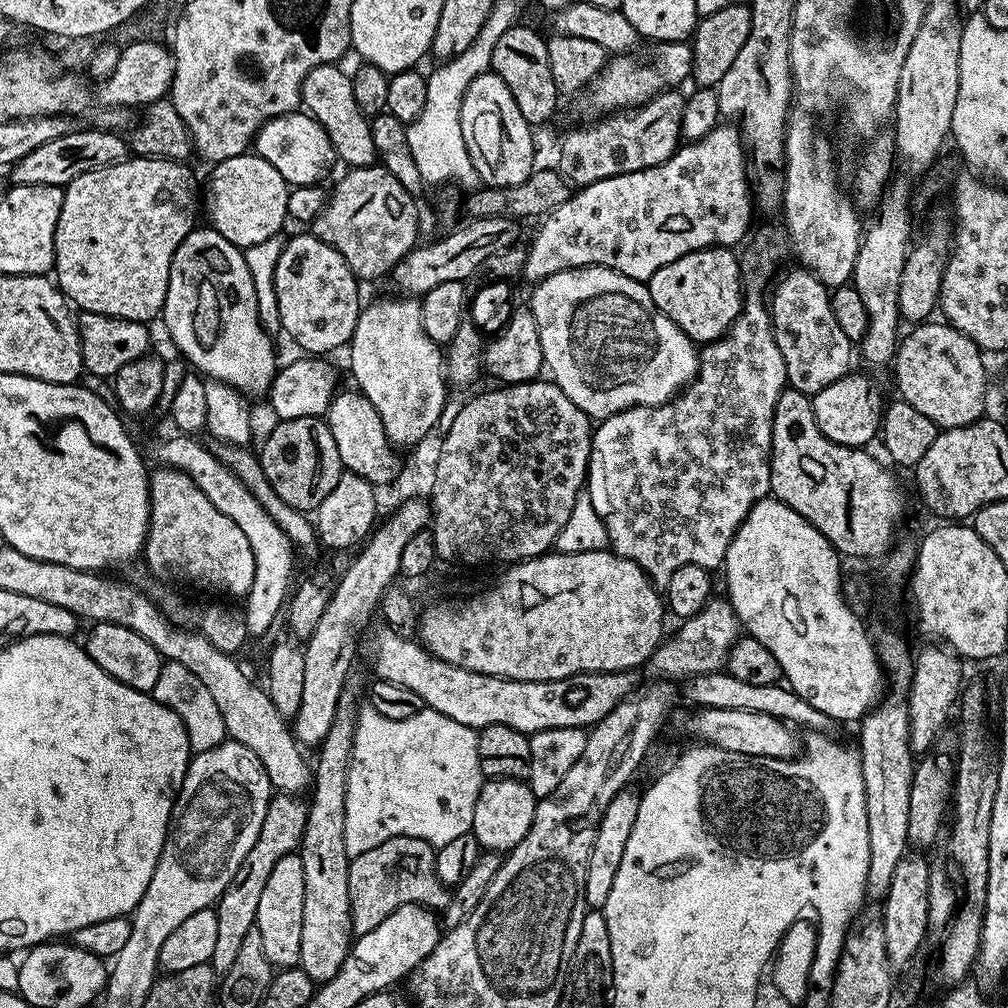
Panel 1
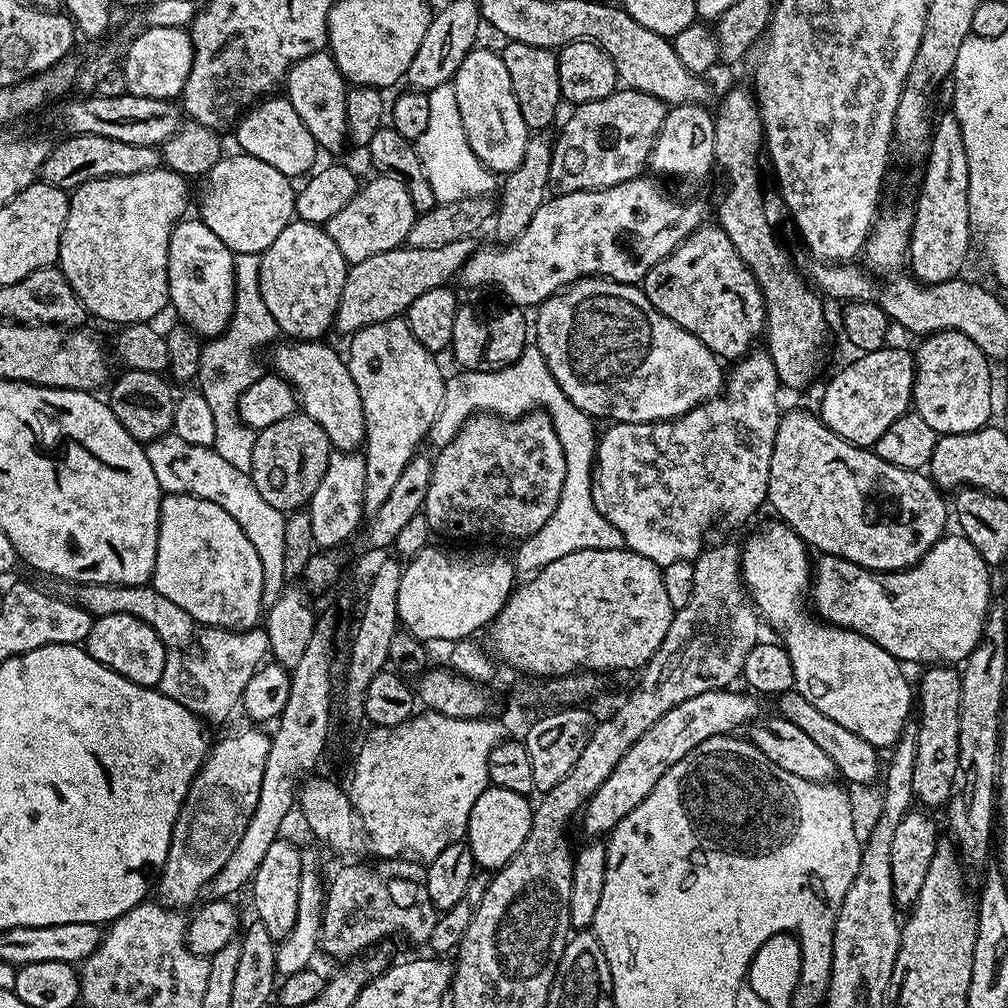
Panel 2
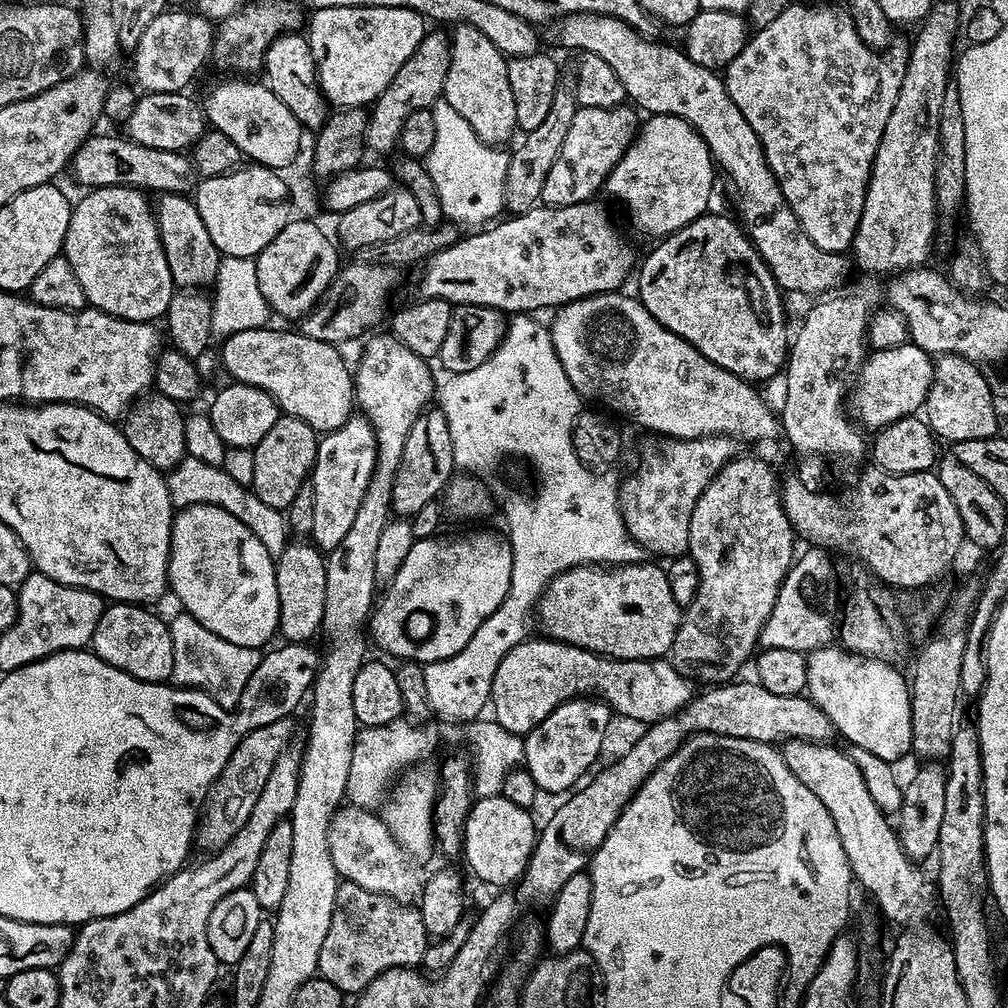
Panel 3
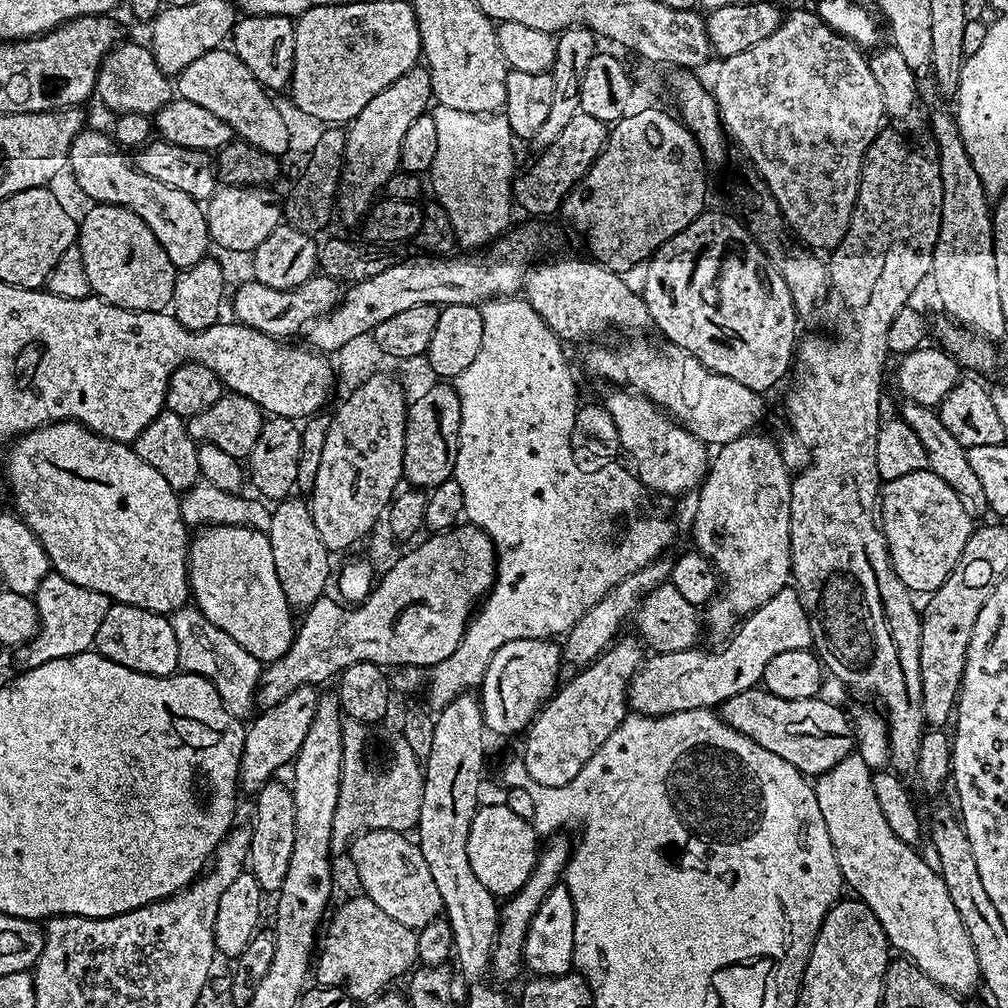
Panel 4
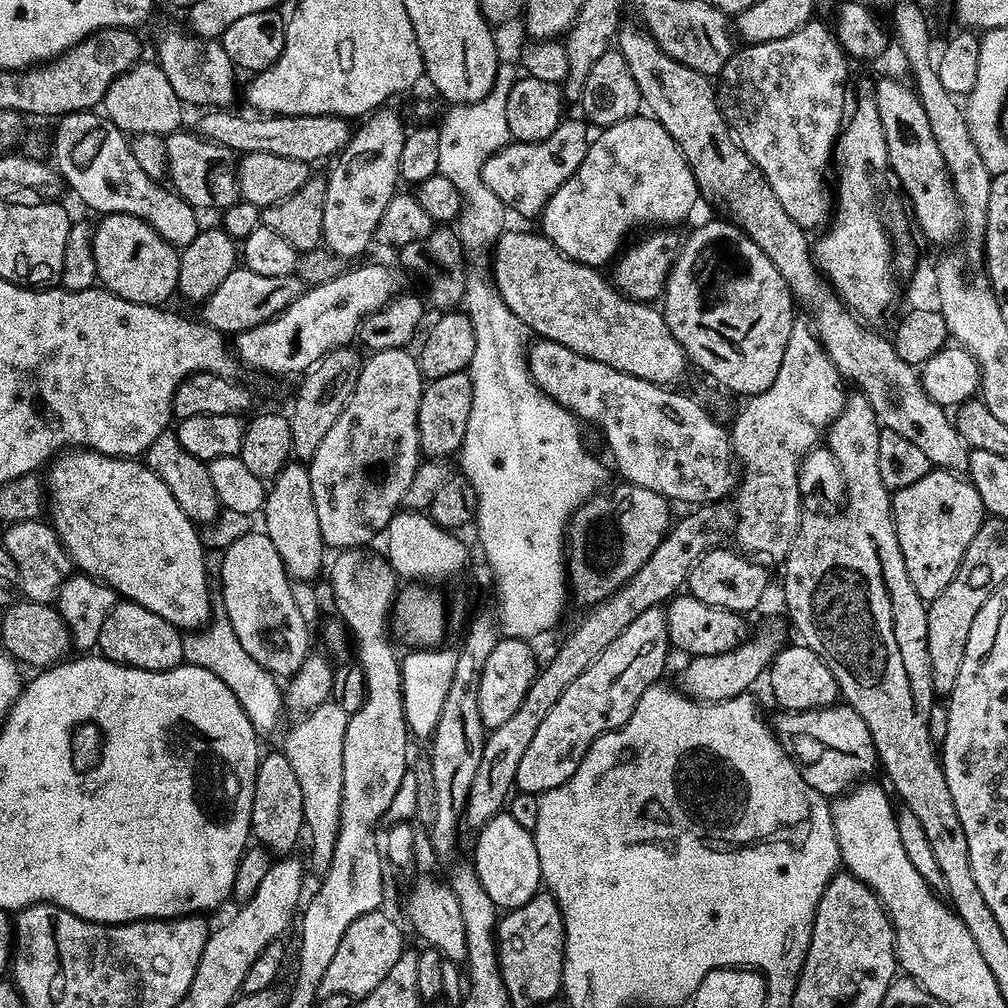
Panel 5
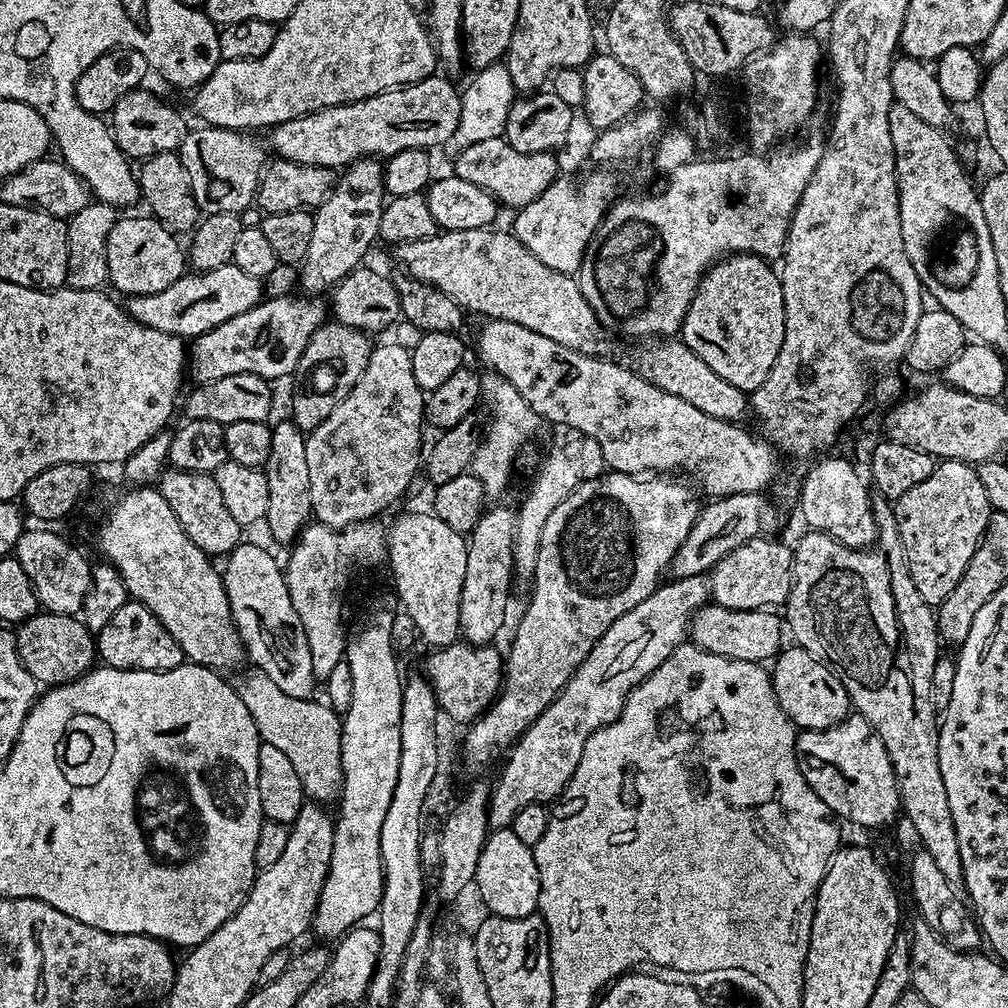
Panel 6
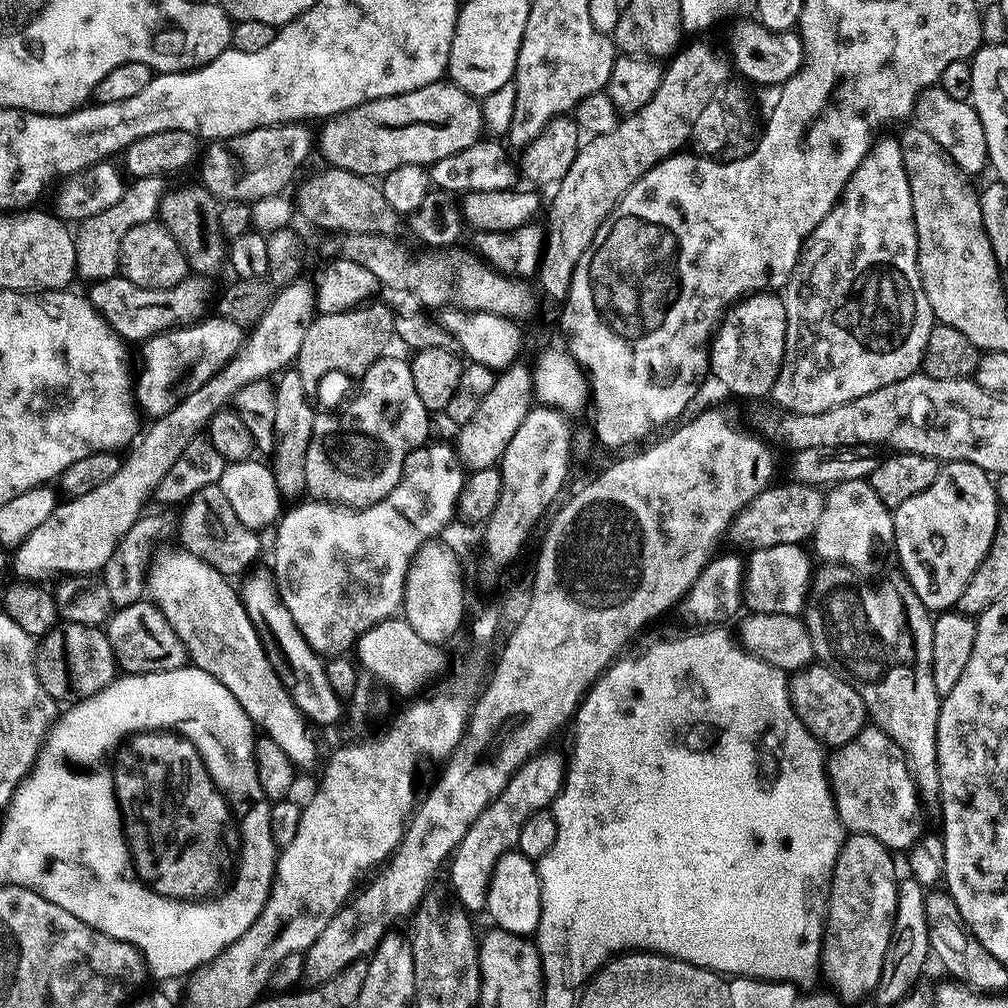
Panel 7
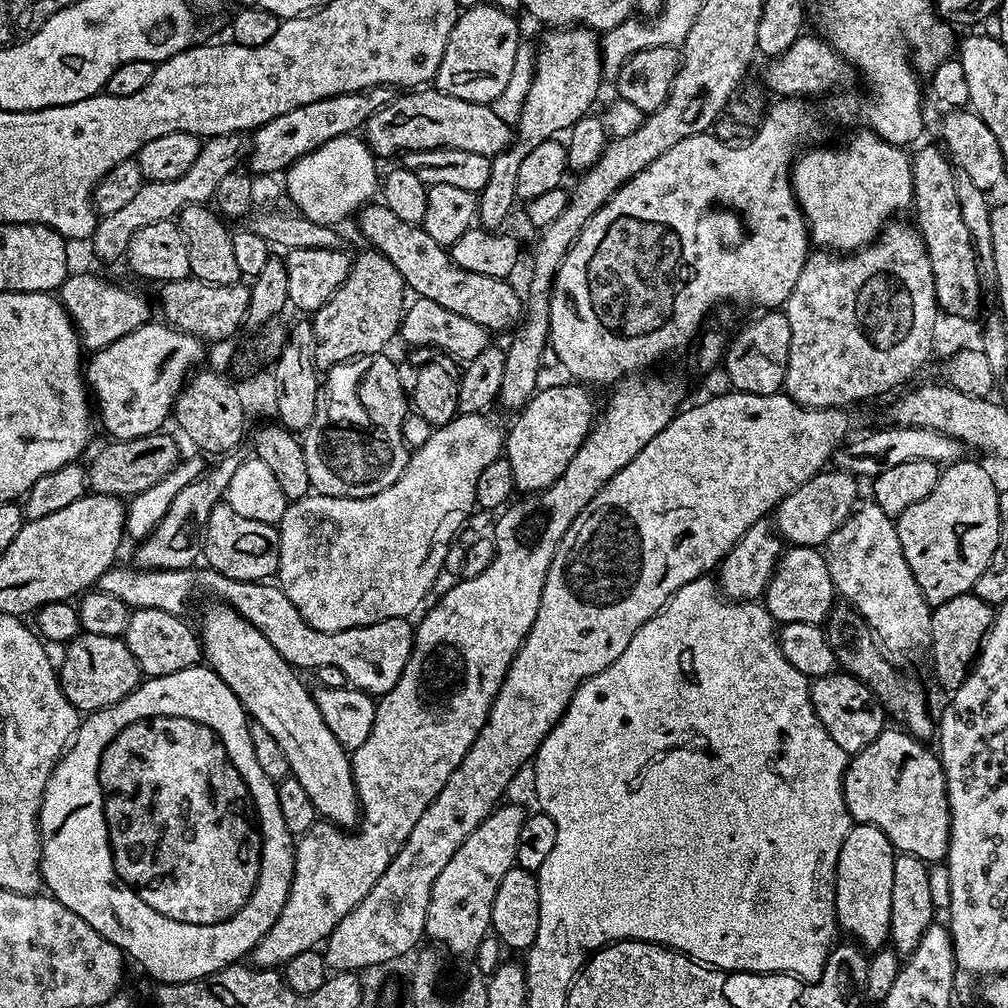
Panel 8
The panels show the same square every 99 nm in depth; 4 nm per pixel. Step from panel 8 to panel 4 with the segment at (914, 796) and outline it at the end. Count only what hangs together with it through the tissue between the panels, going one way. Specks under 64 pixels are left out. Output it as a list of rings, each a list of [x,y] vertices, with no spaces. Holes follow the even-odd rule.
[[[763,686],[734,694],[725,704],[721,704],[718,715],[725,724],[740,734],[746,734],[758,746],[786,758],[790,766],[809,778],[815,778],[838,766],[842,758],[853,755],[856,748],[854,724],[842,709],[825,698],[798,698],[787,700]]]

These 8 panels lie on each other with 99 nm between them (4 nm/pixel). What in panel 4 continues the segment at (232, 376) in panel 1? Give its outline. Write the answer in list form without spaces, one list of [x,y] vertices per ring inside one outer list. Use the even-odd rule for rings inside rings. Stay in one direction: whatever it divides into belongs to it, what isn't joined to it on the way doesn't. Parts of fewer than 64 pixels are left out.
[[[85,130],[76,135],[70,146],[68,168],[77,186],[89,196],[89,201],[117,204],[138,214],[138,218],[154,230],[154,238],[158,238],[166,250],[166,258],[170,258],[177,270],[192,267],[207,257],[210,252],[207,218],[198,201],[182,190],[166,186],[166,182],[150,178],[150,174],[142,174],[135,163],[123,155],[127,156],[107,131]]]

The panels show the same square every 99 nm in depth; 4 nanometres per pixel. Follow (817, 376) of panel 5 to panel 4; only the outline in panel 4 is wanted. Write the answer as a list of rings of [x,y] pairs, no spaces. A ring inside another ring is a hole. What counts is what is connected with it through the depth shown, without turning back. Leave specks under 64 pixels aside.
[[[749,434],[742,438],[734,438],[734,442],[726,442],[715,449],[708,466],[708,474],[704,477],[698,489],[698,495],[700,495],[700,497],[696,500],[696,513],[692,516],[692,536],[696,539],[696,544],[694,544],[695,551],[701,552],[701,554],[716,567],[716,575],[720,583],[716,595],[708,601],[702,612],[702,624],[706,629],[706,636],[709,636],[712,640],[720,640],[719,642],[731,640],[733,632],[740,627],[741,621],[744,621],[754,610],[758,610],[758,606],[770,602],[770,598],[774,598],[774,594],[778,594],[778,590],[789,587],[790,577],[792,575],[790,494],[792,493],[793,477],[788,471],[786,462],[782,462],[782,454],[780,453],[781,445],[779,443],[775,444],[768,436],[756,435],[757,434]]]

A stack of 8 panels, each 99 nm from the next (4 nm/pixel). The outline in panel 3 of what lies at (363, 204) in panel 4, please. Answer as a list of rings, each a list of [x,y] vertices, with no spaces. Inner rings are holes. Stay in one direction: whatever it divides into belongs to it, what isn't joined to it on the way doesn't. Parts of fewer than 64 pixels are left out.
[[[425,31],[418,50],[414,54],[410,54],[410,58],[406,58],[402,70],[398,70],[398,74],[394,74],[390,86],[386,86],[384,93],[371,105],[368,129],[364,139],[369,153],[388,151],[391,153],[397,147],[402,124],[406,122],[406,118],[410,118],[410,114],[414,114],[414,110],[431,108],[437,100],[443,97],[446,70],[450,70],[451,49],[452,42],[447,31]]]

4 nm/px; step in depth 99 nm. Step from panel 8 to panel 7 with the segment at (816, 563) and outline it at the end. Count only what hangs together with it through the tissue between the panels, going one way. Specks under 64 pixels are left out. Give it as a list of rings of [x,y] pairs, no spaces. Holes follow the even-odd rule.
[[[783,544],[749,551],[744,569],[744,608],[748,612],[800,616],[808,606],[814,579],[813,557],[799,544]]]

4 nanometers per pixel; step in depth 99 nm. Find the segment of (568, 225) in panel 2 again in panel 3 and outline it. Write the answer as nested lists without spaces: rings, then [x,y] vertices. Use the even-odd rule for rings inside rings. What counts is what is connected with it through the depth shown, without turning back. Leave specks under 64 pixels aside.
[[[590,199],[561,208],[537,206],[528,212],[509,215],[509,220],[501,219],[483,230],[465,235],[454,246],[443,248],[424,261],[419,295],[425,300],[445,300],[453,306],[473,304],[496,308],[505,314],[536,314],[539,308],[555,310],[564,307],[569,300],[623,289],[628,275],[631,272],[633,275],[637,267],[638,256],[636,260],[635,250],[624,241],[611,214],[596,203],[595,199]]]

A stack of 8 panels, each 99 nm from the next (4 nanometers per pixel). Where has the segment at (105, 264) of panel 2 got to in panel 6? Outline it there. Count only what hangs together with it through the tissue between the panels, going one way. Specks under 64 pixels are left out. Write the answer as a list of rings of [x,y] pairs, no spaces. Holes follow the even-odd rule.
[[[124,214],[117,219],[114,230],[110,230],[110,238],[106,242],[106,266],[108,267],[108,278],[111,284],[111,287],[116,287],[118,291],[124,292],[125,297],[129,296],[141,296],[142,294],[158,294],[158,290],[166,290],[166,286],[170,286],[174,282],[178,282],[178,278],[182,275],[185,275],[186,272],[186,252],[182,247],[180,249],[180,244],[177,237],[170,229],[164,227],[159,220],[153,218],[151,215],[143,214],[144,216],[128,216],[132,214]]]

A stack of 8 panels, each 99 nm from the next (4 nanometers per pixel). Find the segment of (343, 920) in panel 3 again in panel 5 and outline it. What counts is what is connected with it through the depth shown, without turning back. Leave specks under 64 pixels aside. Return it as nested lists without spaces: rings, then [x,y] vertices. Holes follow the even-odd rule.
[[[377,910],[370,914],[362,914],[362,918],[354,918],[350,926],[346,926],[346,934],[342,934],[342,942],[338,942],[338,950],[334,958],[330,958],[330,966],[326,966],[326,974],[322,974],[320,996],[330,994],[346,994],[353,998],[363,998],[386,978],[394,962],[406,950],[404,936],[400,928],[384,913]]]

